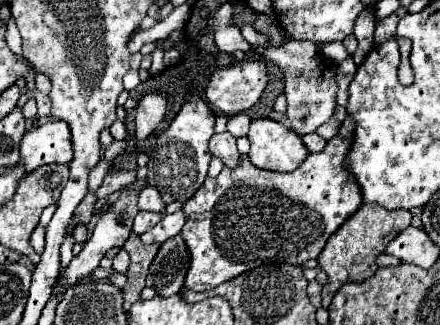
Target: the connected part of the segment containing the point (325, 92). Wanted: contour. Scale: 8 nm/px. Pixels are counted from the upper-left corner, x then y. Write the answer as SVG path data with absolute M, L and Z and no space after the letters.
M288 40L280 48L274 48L272 44L254 46L254 50L258 54L264 54L274 64L278 64L284 72L286 98L288 98L286 116L292 122L292 130L300 136L308 132L316 132L316 128L324 124L332 116L332 110L334 110L334 102L336 102L334 62L328 60L312 42L304 42L304 40Z

